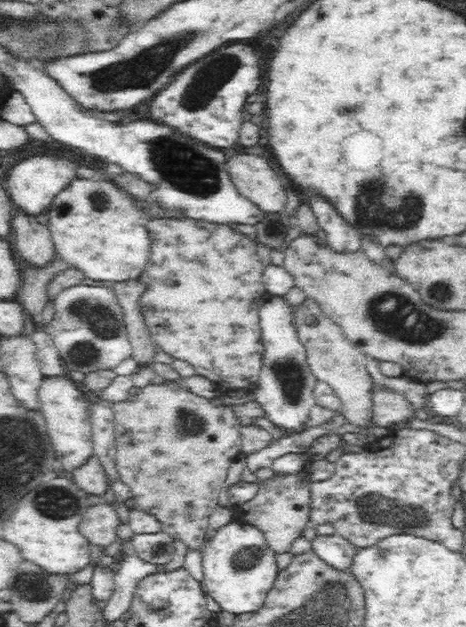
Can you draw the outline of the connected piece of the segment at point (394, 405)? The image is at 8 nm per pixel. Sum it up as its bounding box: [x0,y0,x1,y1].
[371,389,413,430]

